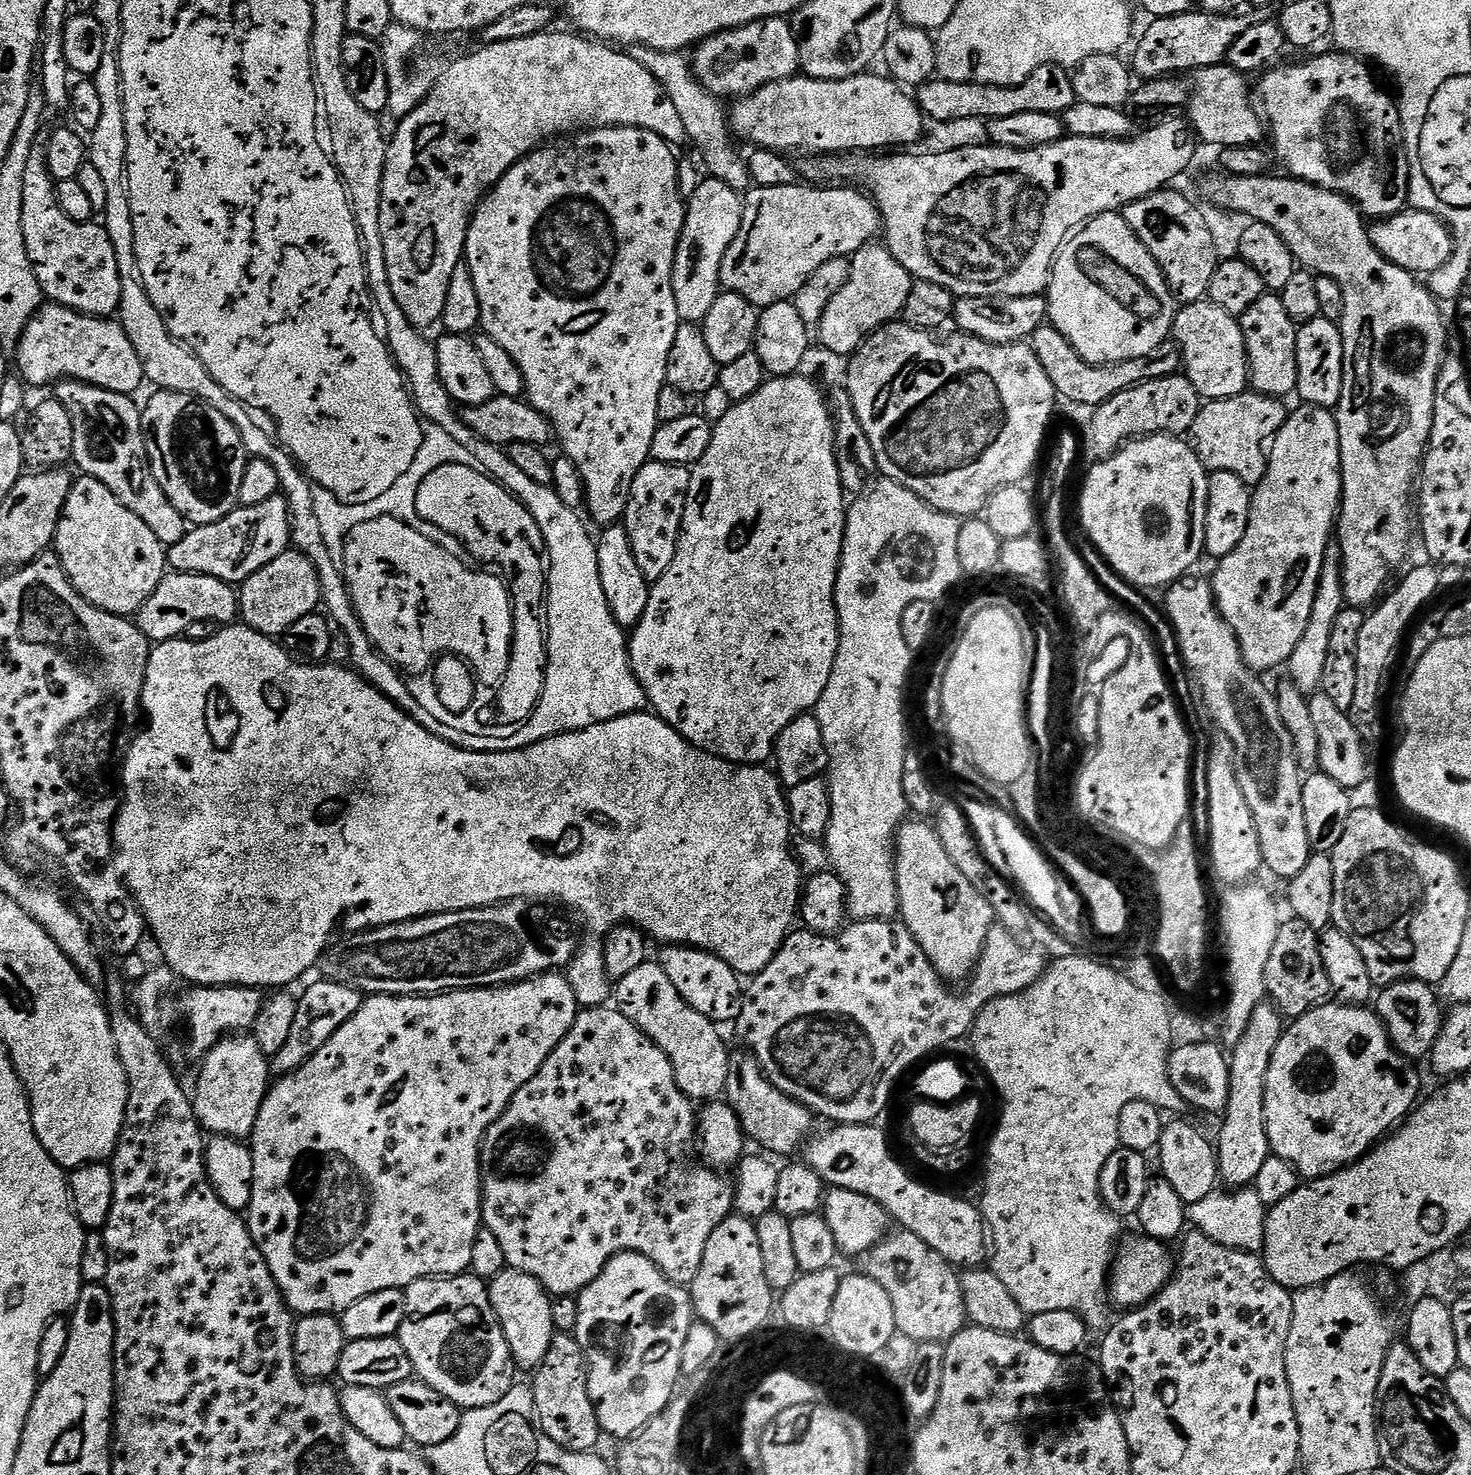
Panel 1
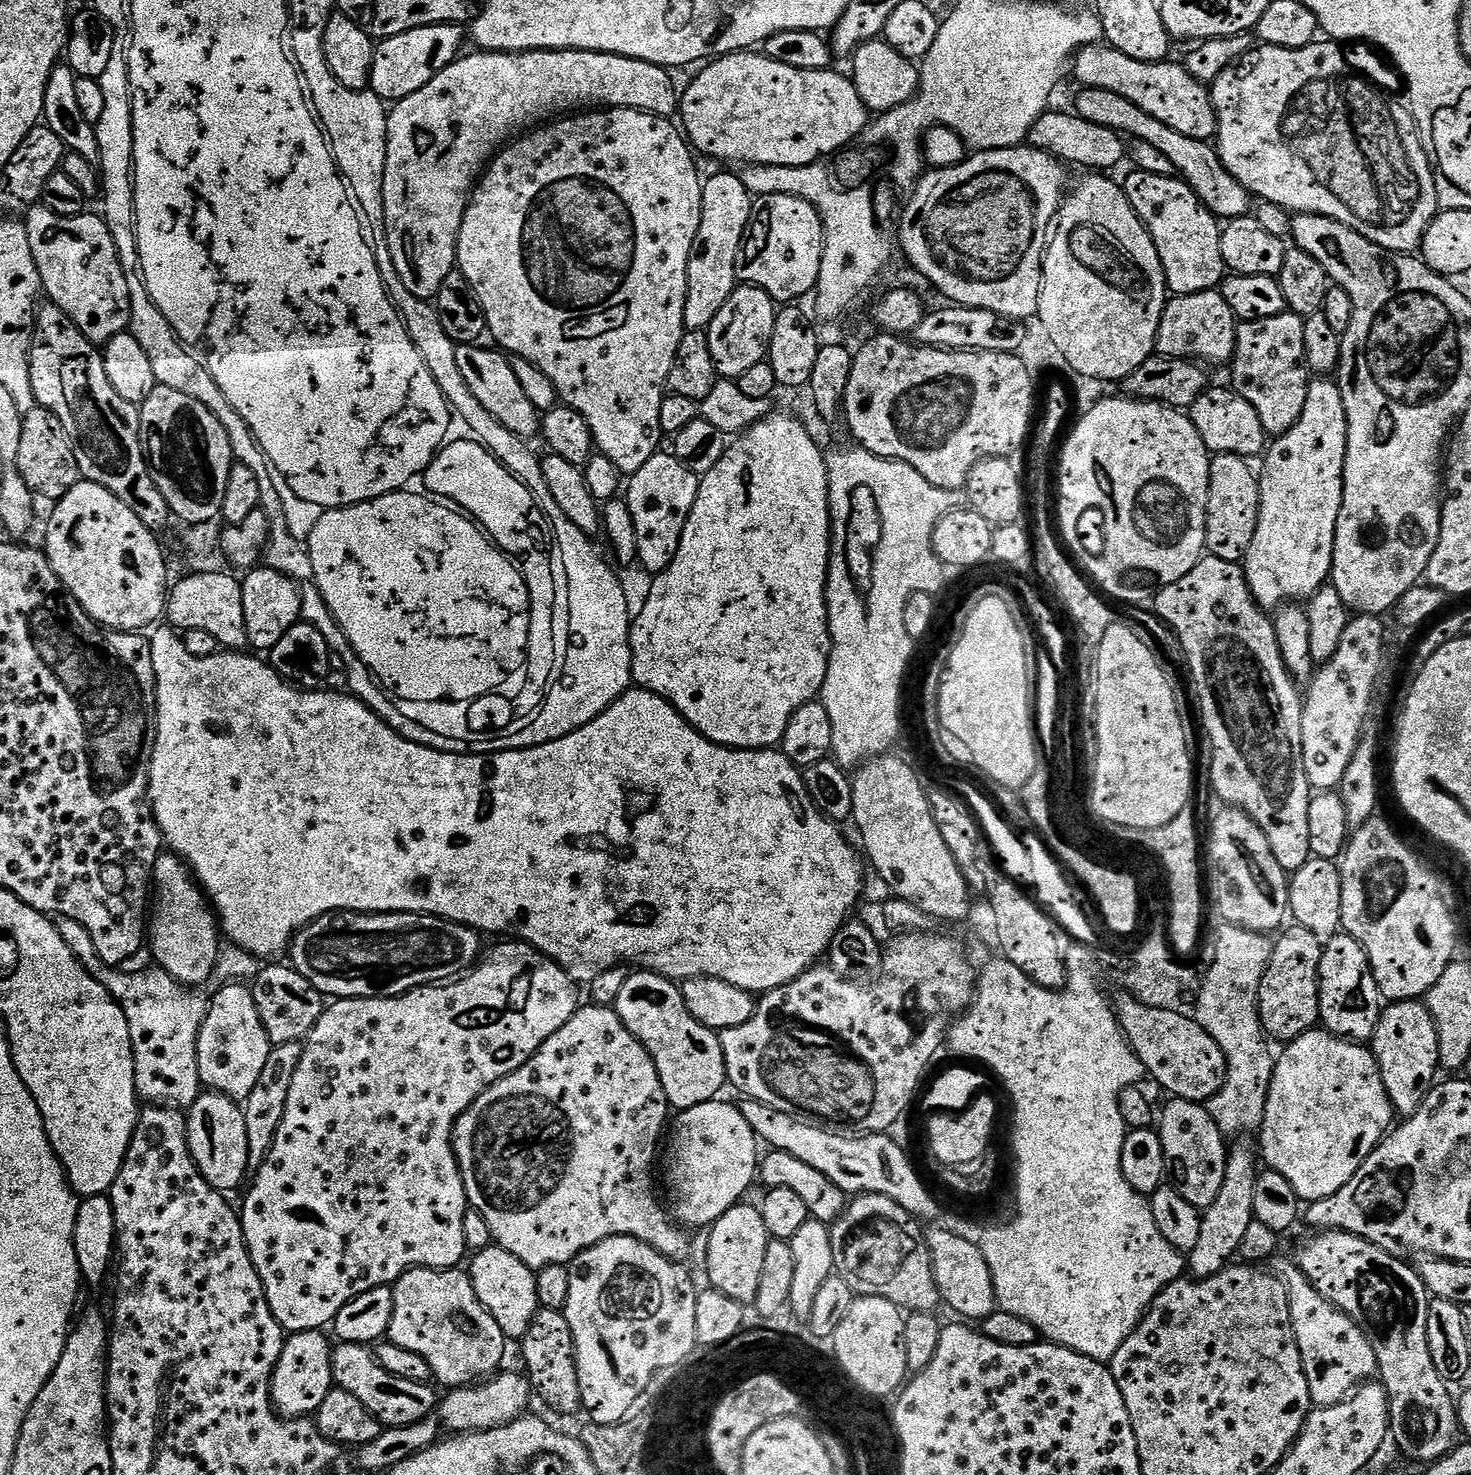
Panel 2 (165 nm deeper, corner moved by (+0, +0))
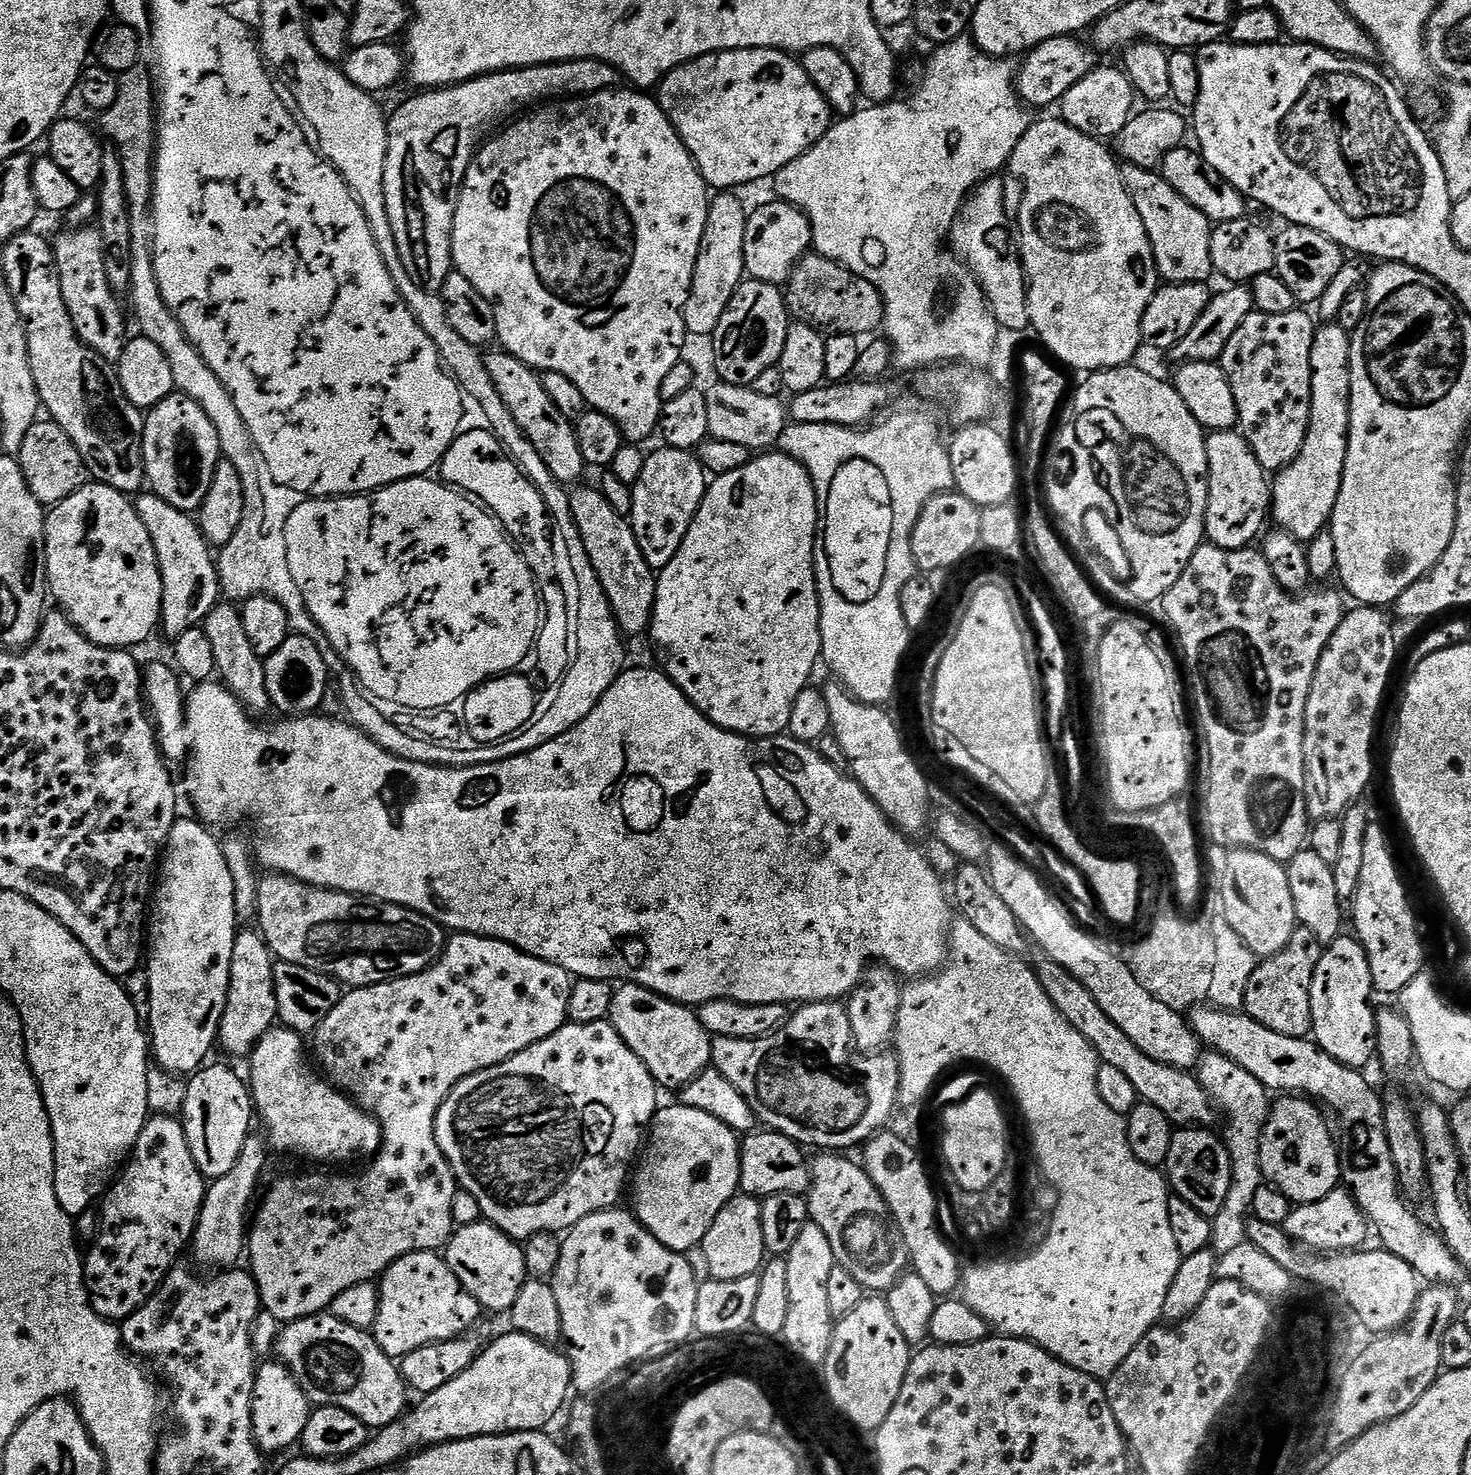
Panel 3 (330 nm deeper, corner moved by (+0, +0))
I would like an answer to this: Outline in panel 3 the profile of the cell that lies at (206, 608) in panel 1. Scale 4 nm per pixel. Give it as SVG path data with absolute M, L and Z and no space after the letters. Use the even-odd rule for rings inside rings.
M232 602L223 603L217 608L210 609L208 617L202 621L203 630L210 638L211 649L214 650L216 672L224 687L229 688L239 698L249 713L269 711L270 701L266 690L264 660L258 654L254 654L254 646L250 646L246 626L242 626L240 608Z

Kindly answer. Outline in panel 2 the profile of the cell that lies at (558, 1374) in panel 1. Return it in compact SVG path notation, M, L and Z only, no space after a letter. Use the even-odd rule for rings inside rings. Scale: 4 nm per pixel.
M539 1307L536 1309L534 1318L530 1322L530 1328L526 1330L523 1340L519 1341L518 1348L524 1355L524 1364L529 1384L533 1393L548 1408L556 1412L580 1412L580 1387L578 1386L578 1366L576 1365L576 1347L574 1346L574 1334L570 1334L570 1322L566 1322L564 1313L561 1310L550 1310Z

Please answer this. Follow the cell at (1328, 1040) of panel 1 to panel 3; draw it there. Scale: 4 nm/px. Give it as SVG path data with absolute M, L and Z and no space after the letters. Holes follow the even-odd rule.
M1280 1098L1271 1105L1268 1121L1260 1143L1260 1165L1269 1185L1286 1194L1296 1204L1309 1204L1326 1198L1341 1183L1340 1158L1336 1154L1334 1137L1327 1119L1320 1117L1321 1109L1307 1098Z

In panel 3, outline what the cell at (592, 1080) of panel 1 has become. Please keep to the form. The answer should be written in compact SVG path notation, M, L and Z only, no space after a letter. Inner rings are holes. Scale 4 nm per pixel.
M608 1020L589 1024L566 1022L554 1034L550 1034L550 1038L526 1050L516 1052L498 1066L490 1066L458 1082L458 1086L450 1090L446 1102L442 1102L436 1115L436 1141L442 1154L448 1159L448 1165L451 1166L453 1174L456 1175L457 1185L463 1191L474 1194L474 1198L478 1198L480 1215L487 1223L493 1224L517 1242L523 1242L534 1234L543 1232L564 1234L569 1228L582 1222L582 1218L595 1212L605 1212L607 1208L617 1207L621 1203L620 1195L623 1192L625 1195L626 1185L630 1180L630 1165L637 1159L642 1148L642 1141L646 1136L646 1129L651 1125L652 1117L658 1111L656 1092L658 1093L658 1085L650 1074L650 1070L646 1070L642 1058L638 1058L638 1054L634 1054L634 1050L626 1046L626 1042L611 1022Z

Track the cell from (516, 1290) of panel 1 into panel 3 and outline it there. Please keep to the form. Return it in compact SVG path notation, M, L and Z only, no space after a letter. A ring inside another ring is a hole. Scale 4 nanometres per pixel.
M487 1222L457 1227L442 1255L450 1270L454 1270L454 1278L458 1278L458 1282L462 1282L466 1291L480 1303L481 1309L487 1311L488 1308L492 1312L511 1310L514 1298L518 1298L518 1290L522 1290L528 1276L523 1247Z

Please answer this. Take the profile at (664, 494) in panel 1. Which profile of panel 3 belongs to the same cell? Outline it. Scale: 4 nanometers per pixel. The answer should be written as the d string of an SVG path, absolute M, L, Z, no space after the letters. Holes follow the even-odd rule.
M667 446L647 453L638 482L631 485L630 523L638 538L642 558L646 558L654 570L665 568L670 558L678 554L678 546L682 546L682 538L686 538L686 530L690 530L690 522L694 522L694 514L698 514L698 506L709 483L699 455Z

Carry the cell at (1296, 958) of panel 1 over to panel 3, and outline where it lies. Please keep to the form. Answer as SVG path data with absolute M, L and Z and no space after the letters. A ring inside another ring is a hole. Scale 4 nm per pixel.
M1296 927L1290 942L1278 954L1261 959L1250 982L1246 986L1243 1011L1262 1026L1278 1030L1290 1038L1307 1037L1312 1031L1312 1011L1310 1010L1310 986L1314 970L1320 961L1322 946L1310 930Z

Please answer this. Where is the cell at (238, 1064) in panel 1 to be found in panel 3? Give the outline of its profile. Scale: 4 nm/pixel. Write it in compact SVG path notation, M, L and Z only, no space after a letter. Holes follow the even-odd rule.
M237 931L234 958L230 962L230 986L226 1008L220 1019L218 1037L219 1047L224 1047L232 1056L251 1057L256 1044L277 1023L275 984L272 982L273 965L274 957L259 931Z

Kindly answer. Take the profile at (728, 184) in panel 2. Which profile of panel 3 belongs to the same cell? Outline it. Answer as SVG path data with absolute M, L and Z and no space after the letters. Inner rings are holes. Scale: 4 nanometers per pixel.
M724 190L713 195L708 205L702 246L698 250L694 278L684 307L684 325L689 337L692 338L695 336L711 337L716 331L718 322L722 322L722 314L726 314L726 306L730 306L730 298L734 298L734 294L740 289L746 276L744 243L749 213L744 212L744 204L736 196L739 195Z

